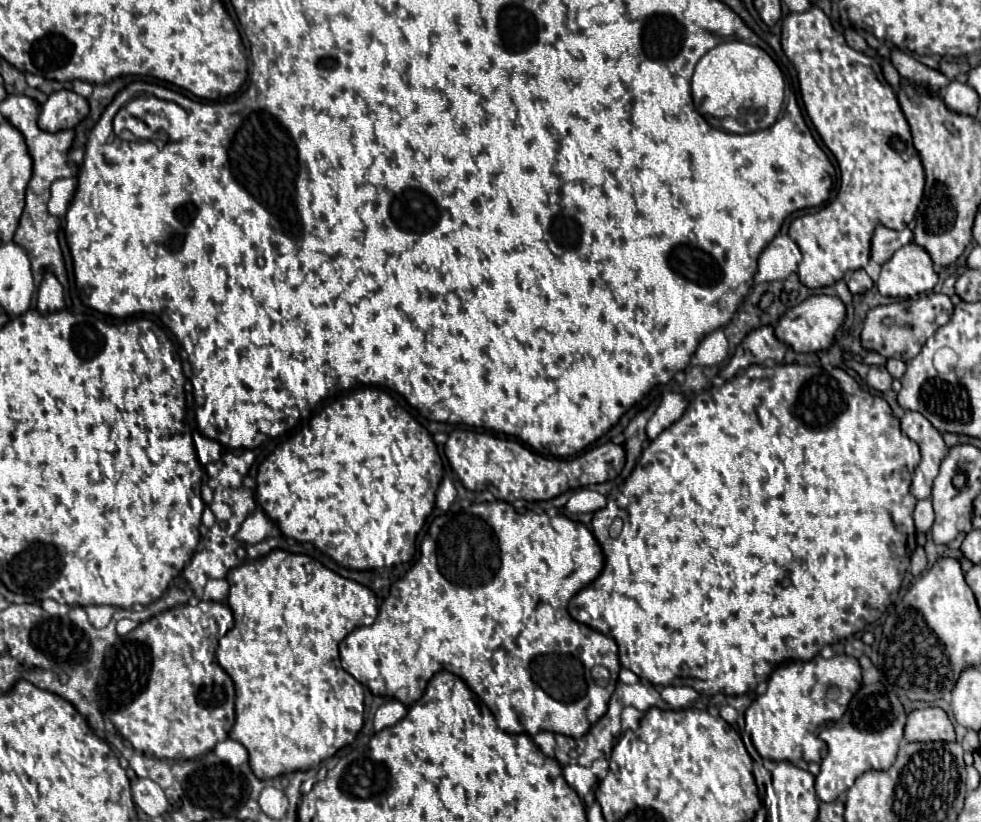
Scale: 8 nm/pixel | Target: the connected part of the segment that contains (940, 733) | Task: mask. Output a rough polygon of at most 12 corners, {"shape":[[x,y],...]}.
{"shape":[[937,708],[907,714],[907,742],[955,740],[949,716]]}

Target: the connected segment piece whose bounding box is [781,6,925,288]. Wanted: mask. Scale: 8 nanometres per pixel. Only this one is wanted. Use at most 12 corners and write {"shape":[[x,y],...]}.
{"shape":[[821,8],[781,46],[841,188],[795,218],[801,284],[867,266],[925,174],[893,88]]}

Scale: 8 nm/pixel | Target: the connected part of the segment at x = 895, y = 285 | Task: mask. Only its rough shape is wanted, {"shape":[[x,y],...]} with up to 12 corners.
{"shape":[[915,242],[881,266],[879,294],[911,298],[933,290],[937,272]]}

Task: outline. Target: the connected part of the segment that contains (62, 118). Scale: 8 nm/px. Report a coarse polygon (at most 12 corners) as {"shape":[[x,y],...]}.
{"shape":[[73,90],[53,92],[41,106],[39,128],[75,128],[89,104]]}

